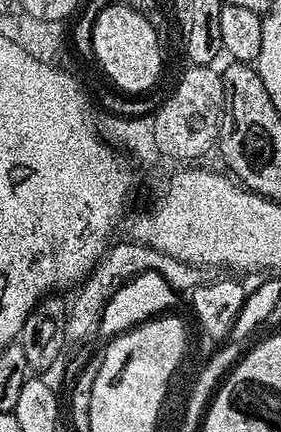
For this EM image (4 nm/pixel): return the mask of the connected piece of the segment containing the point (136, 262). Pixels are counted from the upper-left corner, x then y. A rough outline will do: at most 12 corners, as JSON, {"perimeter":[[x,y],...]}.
{"perimeter":[[130,240],[108,245],[70,299],[68,339],[100,333],[110,298],[131,278],[159,273],[176,292],[210,269]]}

